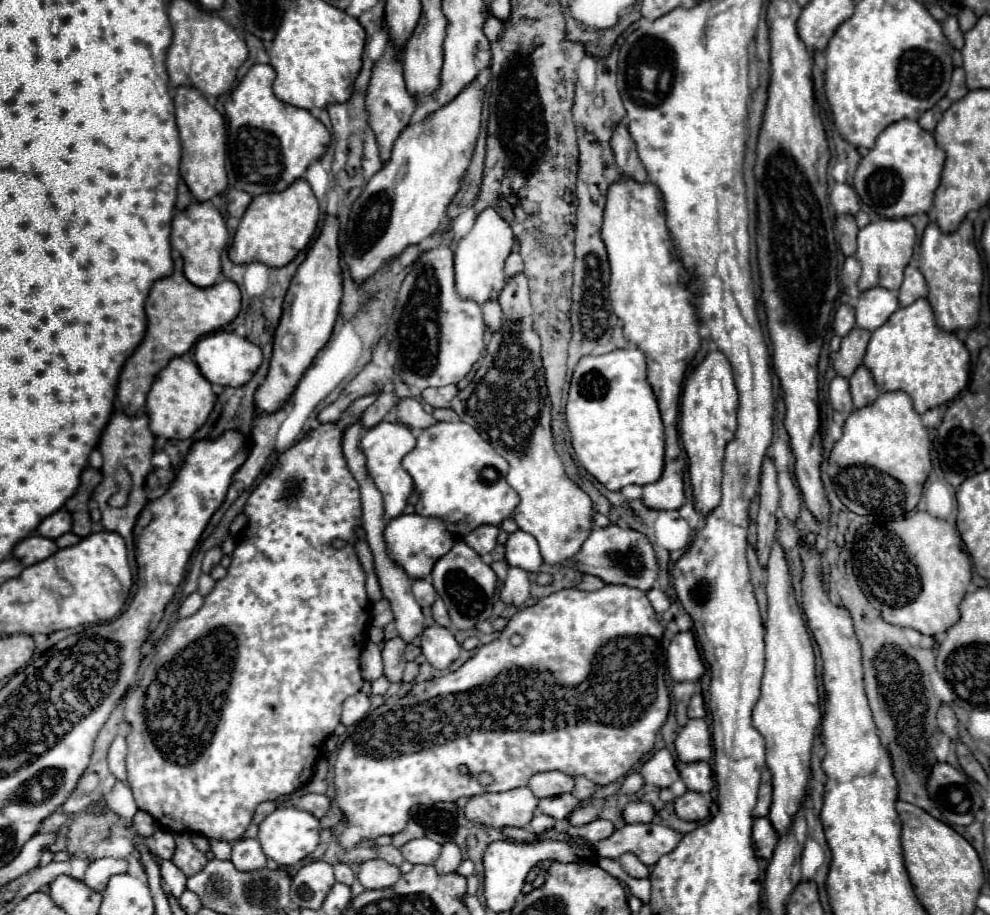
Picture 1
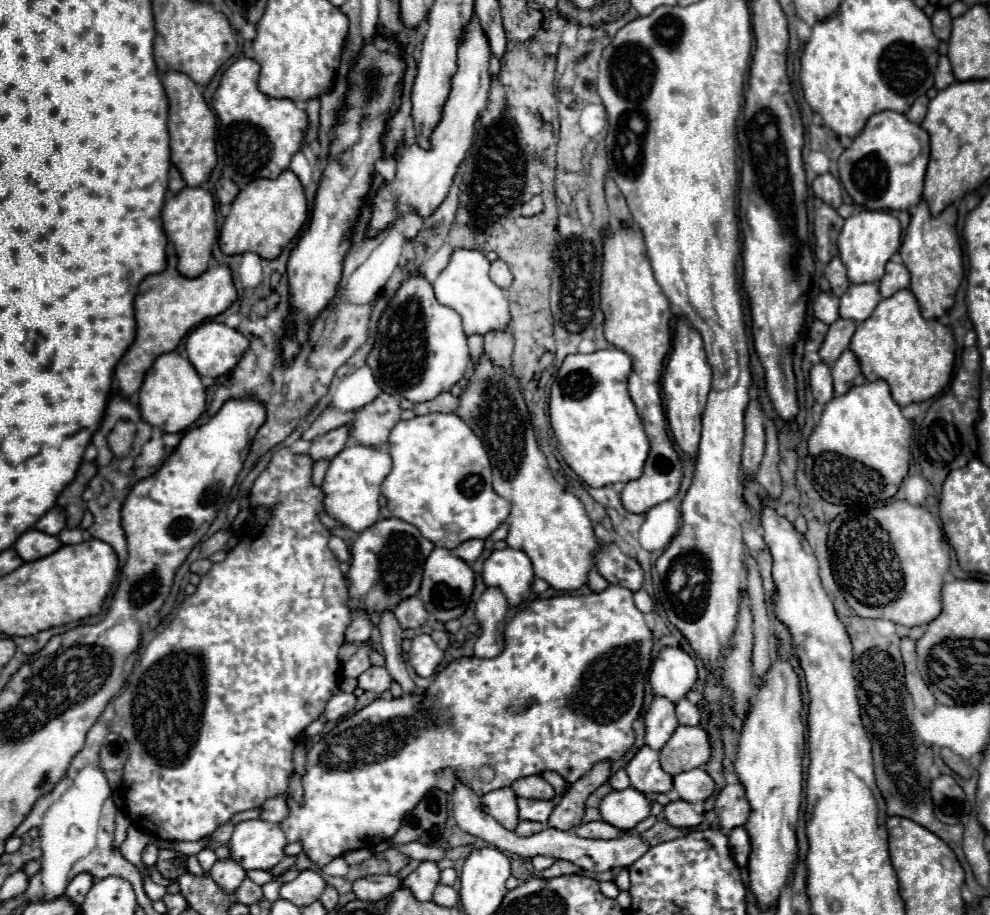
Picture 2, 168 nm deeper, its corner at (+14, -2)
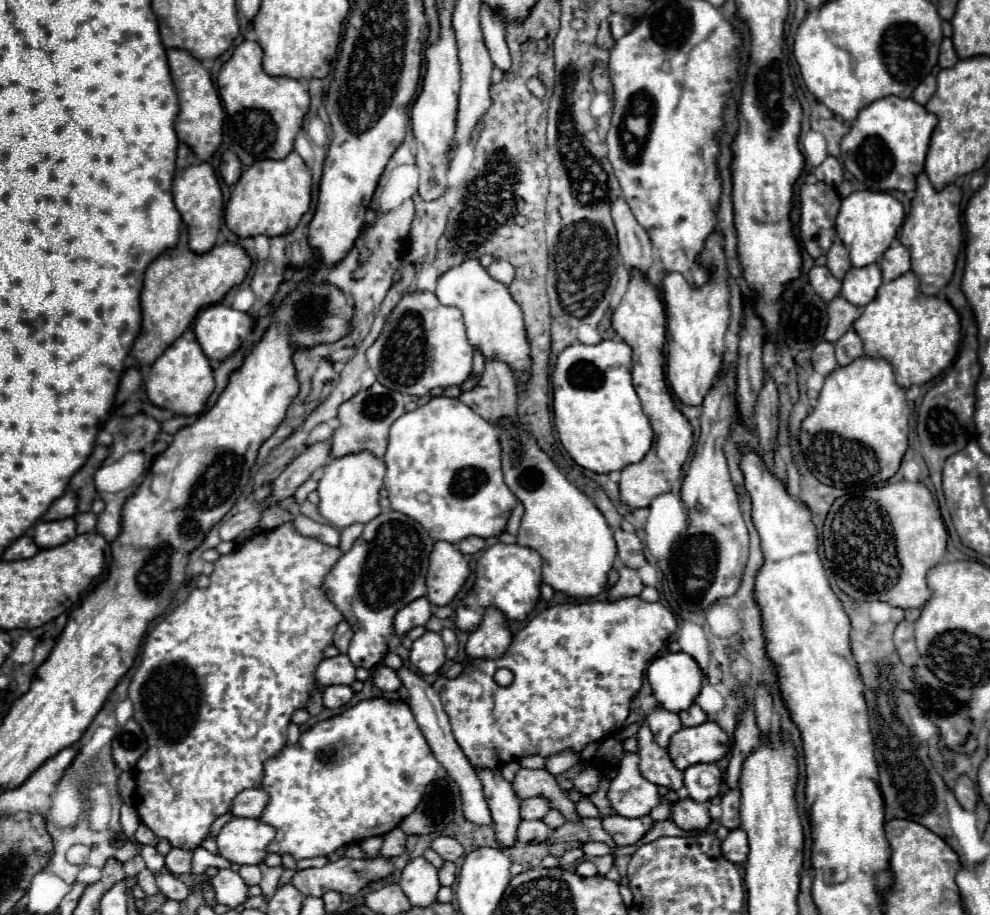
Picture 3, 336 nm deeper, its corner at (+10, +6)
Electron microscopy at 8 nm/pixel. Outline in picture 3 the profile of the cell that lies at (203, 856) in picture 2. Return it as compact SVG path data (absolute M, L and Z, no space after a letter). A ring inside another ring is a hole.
M198 847L192 855L192 869L190 873L204 873L208 867L218 867L218 869L226 869L230 867L230 861L226 861L220 855L214 855L202 847Z

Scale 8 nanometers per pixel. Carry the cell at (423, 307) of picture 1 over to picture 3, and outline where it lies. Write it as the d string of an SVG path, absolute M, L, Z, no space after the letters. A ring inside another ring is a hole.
M412 293L400 299L366 355L384 387L422 397L430 389L464 383L472 371L474 349L466 339L462 313L456 307L442 305L434 293Z

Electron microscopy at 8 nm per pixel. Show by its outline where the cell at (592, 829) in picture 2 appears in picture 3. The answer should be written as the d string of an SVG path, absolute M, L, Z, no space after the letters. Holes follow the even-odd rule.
M614 815L614 817L604 817L602 825L604 825L606 833L612 835L616 845L624 847L624 845L634 845L636 841L640 841L654 825L654 819L650 815L636 817L636 819L626 819L626 817Z

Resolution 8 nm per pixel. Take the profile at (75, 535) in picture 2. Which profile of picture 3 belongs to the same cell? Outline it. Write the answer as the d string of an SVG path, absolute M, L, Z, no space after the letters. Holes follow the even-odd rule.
M88 511L88 513L80 513L80 515L76 515L76 523L78 523L78 533L94 533L96 531L96 521L98 521L98 517L92 513L92 511Z

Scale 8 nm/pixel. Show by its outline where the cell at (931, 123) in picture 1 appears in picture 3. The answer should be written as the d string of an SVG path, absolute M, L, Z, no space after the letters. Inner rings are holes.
M928 75L928 77L924 79L924 83L920 83L920 85L916 87L916 91L912 93L912 99L914 99L916 103L924 105L924 103L932 97L934 91L936 91L936 77L934 77L934 75Z

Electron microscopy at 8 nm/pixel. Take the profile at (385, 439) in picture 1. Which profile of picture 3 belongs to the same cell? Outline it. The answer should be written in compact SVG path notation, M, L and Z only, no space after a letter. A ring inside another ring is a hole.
M368 451L360 453L350 453L340 459L330 459L324 465L322 479L318 481L318 513L336 529L344 529L352 523L368 523L380 513L378 505L378 491L382 489L382 479L384 479L384 461L374 457Z

